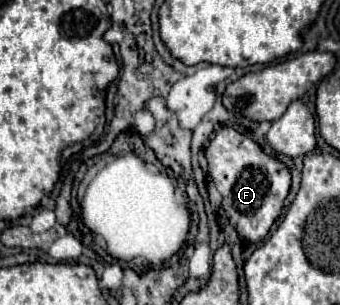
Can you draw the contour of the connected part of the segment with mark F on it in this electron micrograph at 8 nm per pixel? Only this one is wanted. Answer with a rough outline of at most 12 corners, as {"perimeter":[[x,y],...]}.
{"perimeter":[[234,127],[206,149],[240,239],[262,241],[290,191],[286,165]]}

